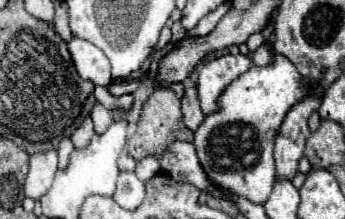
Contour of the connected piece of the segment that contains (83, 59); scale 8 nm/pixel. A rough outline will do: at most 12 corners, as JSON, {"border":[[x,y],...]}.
{"border":[[69,42],[81,78],[111,84],[111,64],[95,44]]}

